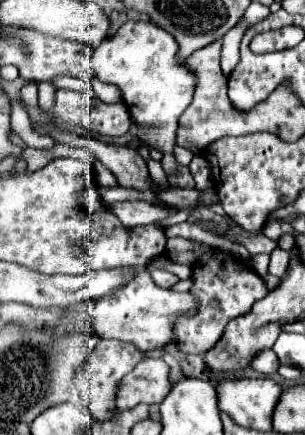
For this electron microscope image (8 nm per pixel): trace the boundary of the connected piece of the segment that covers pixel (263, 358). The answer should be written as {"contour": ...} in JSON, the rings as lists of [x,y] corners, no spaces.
{"contour":[[[263,350],[263,354],[255,356],[255,362],[251,362],[249,368],[253,368],[255,372],[261,372],[261,374],[275,374],[279,368],[277,360],[279,358],[273,350]]]}

